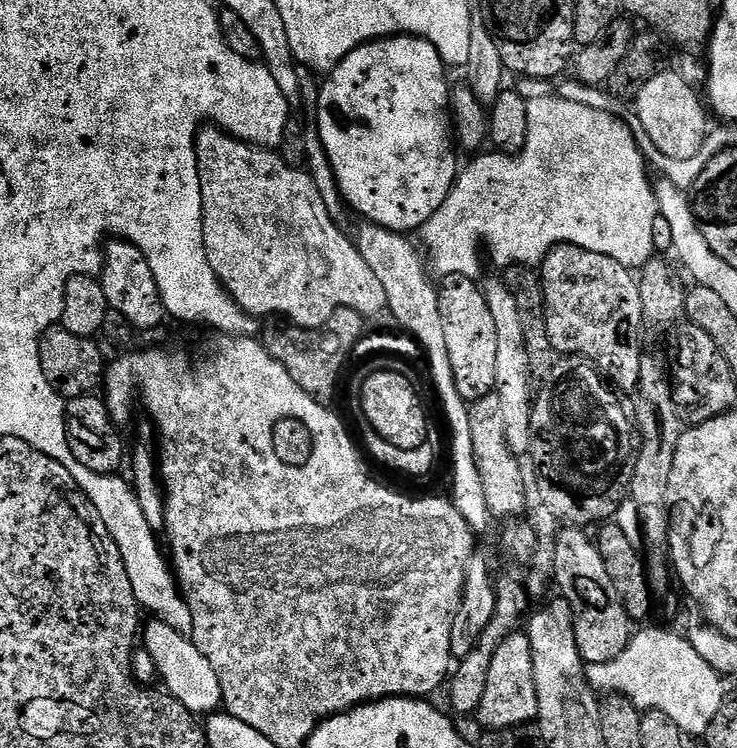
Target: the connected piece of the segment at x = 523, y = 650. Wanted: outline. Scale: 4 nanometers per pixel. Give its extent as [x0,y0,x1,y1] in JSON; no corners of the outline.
[474,630,538,732]

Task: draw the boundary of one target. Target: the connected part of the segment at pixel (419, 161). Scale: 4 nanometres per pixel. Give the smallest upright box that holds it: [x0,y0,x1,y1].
[316,36,458,233]

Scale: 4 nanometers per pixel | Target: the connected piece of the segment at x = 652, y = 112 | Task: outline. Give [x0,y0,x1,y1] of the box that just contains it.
[634,70,710,160]

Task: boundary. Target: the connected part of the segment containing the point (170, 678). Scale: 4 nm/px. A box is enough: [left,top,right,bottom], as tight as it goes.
[142,618,223,714]

